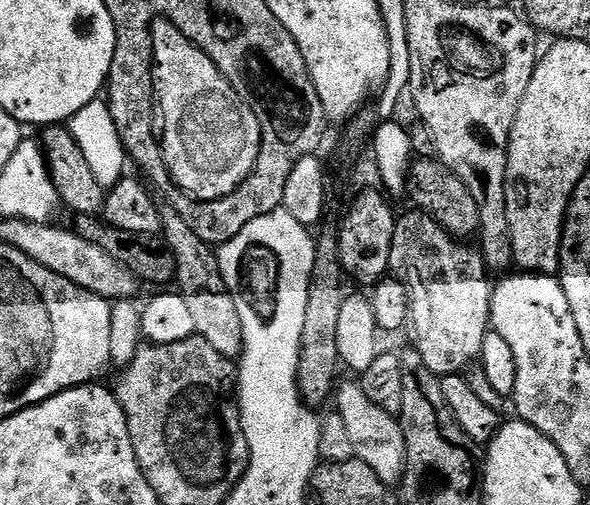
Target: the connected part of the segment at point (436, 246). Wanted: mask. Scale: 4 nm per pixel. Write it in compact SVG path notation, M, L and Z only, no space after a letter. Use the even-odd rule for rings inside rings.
M412 211L413 213L400 214L397 217L397 226L393 232L391 239L391 259L389 260L389 268L392 276L404 285L409 293L409 320L407 329L408 332L413 332L412 348L417 353L419 359L425 365L428 373L432 373L434 377L440 379L443 377L452 377L454 375L461 375L466 372L465 367L472 363L475 359L480 358L481 348L483 347L483 339L487 332L487 322L489 320L489 295L491 292L490 282L485 282L487 270L484 261L481 260L481 254L476 248L468 249L468 244L462 243L455 239L446 229L439 227L437 223L426 217L420 211Z

